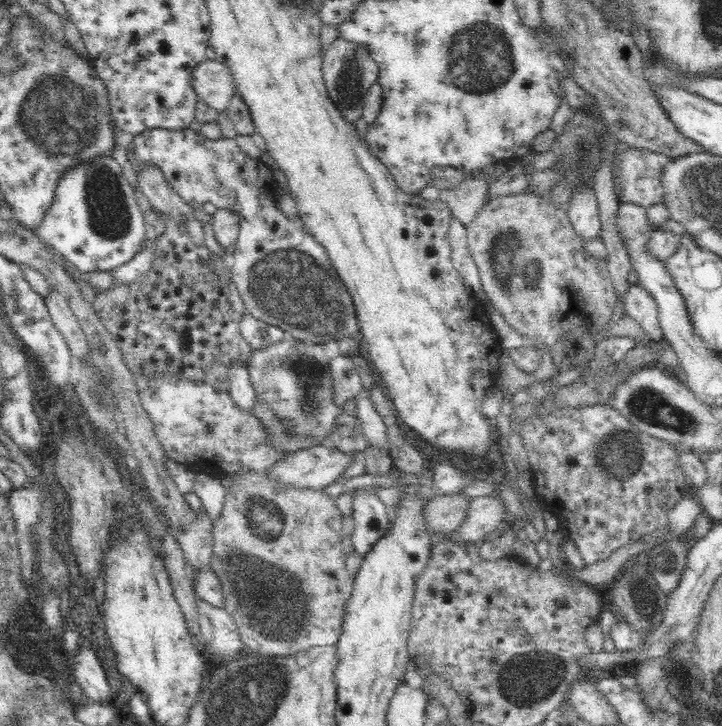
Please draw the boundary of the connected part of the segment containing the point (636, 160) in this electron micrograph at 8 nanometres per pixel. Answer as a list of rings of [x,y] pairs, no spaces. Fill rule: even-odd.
[[[625,148],[617,156],[616,180],[620,204],[633,204],[648,208],[663,202],[658,182],[660,164],[656,152],[643,148]]]

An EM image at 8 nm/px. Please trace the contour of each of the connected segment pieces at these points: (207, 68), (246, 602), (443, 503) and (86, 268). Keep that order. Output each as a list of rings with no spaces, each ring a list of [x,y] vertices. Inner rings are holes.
[[[218,60],[197,64],[190,75],[189,85],[199,100],[217,111],[226,111],[236,93],[232,75]]]
[[[270,471],[241,472],[229,475],[228,479],[223,508],[213,525],[213,554],[219,559],[211,562],[219,582],[222,604],[228,604],[230,600],[229,617],[237,626],[239,640],[246,652],[282,658],[300,652],[296,664],[306,668],[310,664],[308,648],[338,646],[353,590],[352,579],[346,572],[344,519],[337,499],[324,488],[288,485]]]
[[[463,493],[438,494],[428,502],[428,521],[435,533],[456,534],[472,508],[472,496]]]
[[[94,155],[89,159],[80,159],[59,173],[55,182],[53,204],[47,211],[42,228],[38,230],[38,236],[56,255],[67,258],[80,272],[110,271],[122,267],[136,257],[136,250],[149,229],[144,225],[134,189],[122,174],[120,164],[110,155]]]

